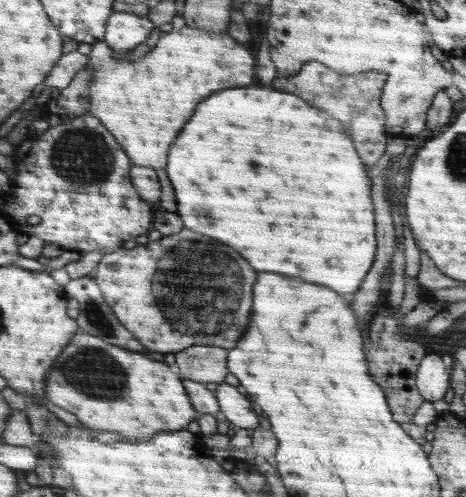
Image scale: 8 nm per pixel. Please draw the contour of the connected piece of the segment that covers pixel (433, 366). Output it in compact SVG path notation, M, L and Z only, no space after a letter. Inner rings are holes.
M433 352L425 356L419 368L419 392L423 394L424 401L436 402L446 394L450 376L446 372L442 356Z

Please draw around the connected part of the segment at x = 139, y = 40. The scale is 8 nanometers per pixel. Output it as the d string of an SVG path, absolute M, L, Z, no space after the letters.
M116 11L108 21L107 43L118 50L130 50L144 44L154 32L155 22L148 15Z

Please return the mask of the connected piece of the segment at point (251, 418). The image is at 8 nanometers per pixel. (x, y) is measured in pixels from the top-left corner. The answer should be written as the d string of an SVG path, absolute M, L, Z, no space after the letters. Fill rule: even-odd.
M226 382L219 384L215 393L220 400L222 412L230 422L240 428L253 428L259 426L258 415L252 412L250 402L240 394L236 386L231 386Z

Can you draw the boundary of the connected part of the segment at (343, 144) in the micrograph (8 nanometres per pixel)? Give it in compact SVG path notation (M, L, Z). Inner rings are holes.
M248 86L248 88L234 88L226 92L218 92L216 96L210 96L200 108L196 110L196 116L192 116L188 128L180 134L180 140L172 146L172 156L170 156L170 166L168 174L174 182L176 196L178 196L178 206L180 206L180 216L186 222L186 228L192 228L196 232L204 232L212 238L220 238L234 246L240 256L248 256L252 260L252 268L258 272L278 272L286 276L298 276L308 282L324 284L340 294L346 292L356 292L372 268L374 262L374 252L376 252L376 240L374 240L374 212L372 212L372 200L370 200L370 178L364 172L364 166L352 146L352 140L344 132L342 124L328 116L326 112L320 112L318 108L308 106L302 98L280 92L268 86Z

